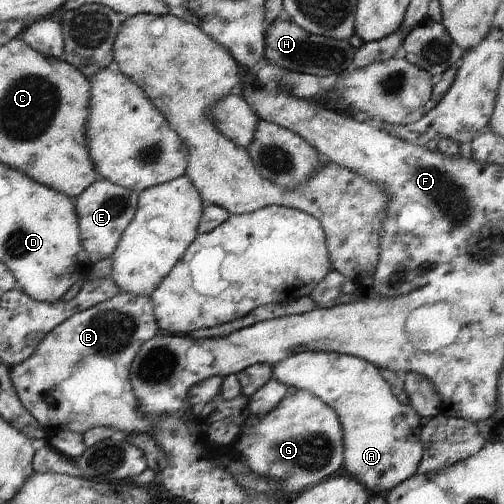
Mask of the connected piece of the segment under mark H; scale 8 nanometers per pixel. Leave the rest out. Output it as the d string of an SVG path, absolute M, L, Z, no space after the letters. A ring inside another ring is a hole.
M282 17L272 24L267 24L264 42L266 42L264 59L274 66L331 79L344 74L352 67L357 52L357 49L352 47L347 40L336 40L310 34L295 22Z

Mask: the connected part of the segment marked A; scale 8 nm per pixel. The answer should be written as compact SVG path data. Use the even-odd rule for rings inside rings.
M306 351L296 353L291 357L287 357L282 362L275 364L273 366L273 378L284 383L287 387L294 386L294 388L297 388L298 390L306 390L310 392L310 394L314 394L314 396L317 396L322 402L325 402L330 408L334 409L334 412L338 415L338 420L340 420L340 424L342 425L342 442L344 442L343 466L351 476L355 476L358 482L364 484L372 495L380 495L381 492L392 490L392 488L398 486L401 482L404 482L406 479L417 474L418 465L424 456L424 449L422 448L421 443L421 430L424 427L422 425L423 419L414 410L414 407L410 404L402 404L402 402L394 396L391 385L380 376L378 367L374 366L371 362L366 362L366 360L350 355Z

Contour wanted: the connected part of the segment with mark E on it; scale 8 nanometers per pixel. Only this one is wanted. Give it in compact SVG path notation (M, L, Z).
M100 178L88 186L80 196L74 198L80 228L80 242L92 263L112 256L124 230L134 218L139 193L128 190L108 179Z

